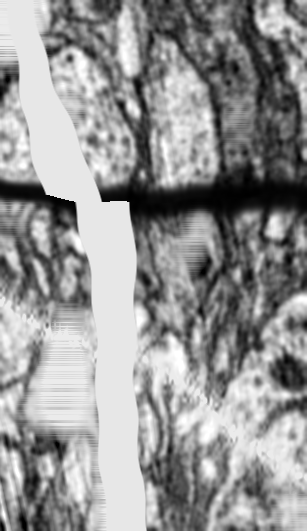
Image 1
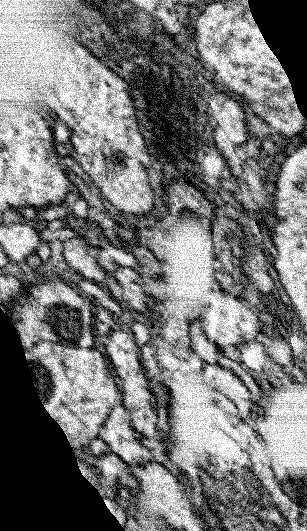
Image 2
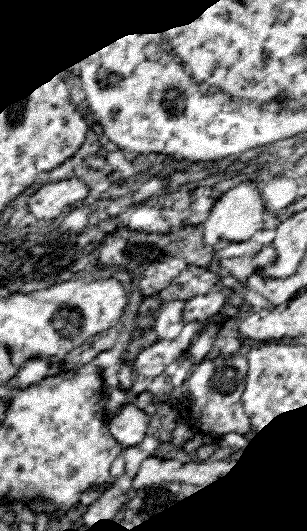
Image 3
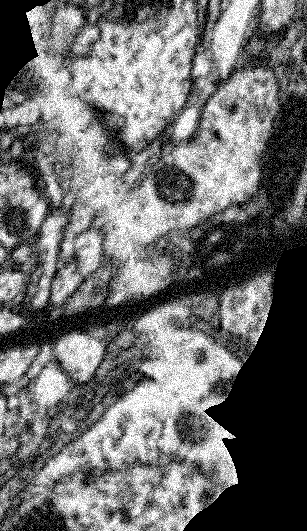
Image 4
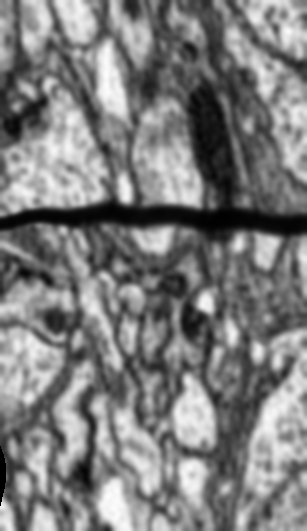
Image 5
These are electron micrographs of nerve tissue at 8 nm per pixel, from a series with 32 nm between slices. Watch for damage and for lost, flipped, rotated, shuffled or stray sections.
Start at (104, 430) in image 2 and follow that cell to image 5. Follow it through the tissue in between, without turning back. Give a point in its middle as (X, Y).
(36, 445)

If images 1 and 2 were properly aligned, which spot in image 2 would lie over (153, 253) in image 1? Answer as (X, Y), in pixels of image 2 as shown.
(154, 251)

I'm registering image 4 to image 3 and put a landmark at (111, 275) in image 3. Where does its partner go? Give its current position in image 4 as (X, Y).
(151, 243)

